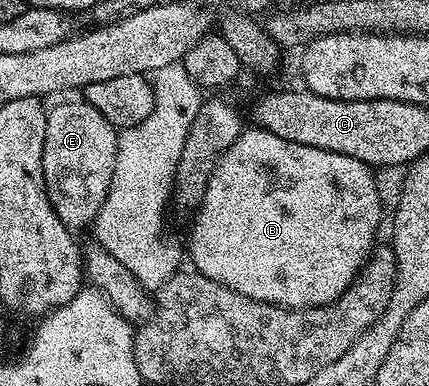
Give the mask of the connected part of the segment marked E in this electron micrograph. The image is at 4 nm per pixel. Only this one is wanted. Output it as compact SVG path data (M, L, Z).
M88 103L58 104L47 111L42 173L46 183L46 192L50 196L50 203L53 204L54 211L71 229L78 230L81 224L89 225L98 215L112 180L112 170L116 166L119 135L119 129L113 128L108 118L104 118L100 110L96 110Z

